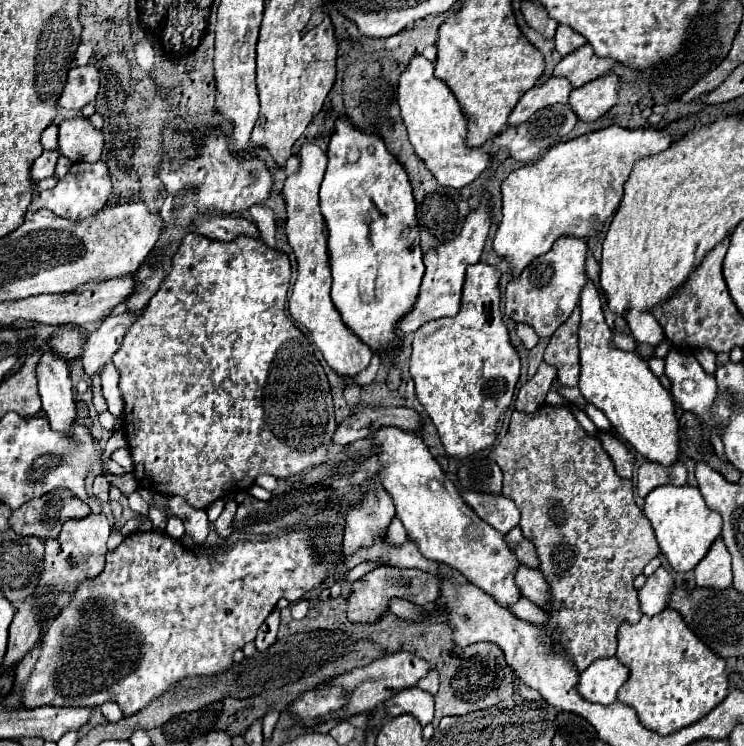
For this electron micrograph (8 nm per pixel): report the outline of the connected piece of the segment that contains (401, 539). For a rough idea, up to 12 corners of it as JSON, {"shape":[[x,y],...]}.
{"shape":[[396,516],[388,526],[387,539],[395,546],[408,540],[407,531]]}

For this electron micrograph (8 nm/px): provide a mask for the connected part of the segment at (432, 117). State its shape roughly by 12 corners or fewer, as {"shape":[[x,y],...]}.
{"shape":[[413,56],[397,102],[415,154],[441,186],[487,168],[433,62]]}

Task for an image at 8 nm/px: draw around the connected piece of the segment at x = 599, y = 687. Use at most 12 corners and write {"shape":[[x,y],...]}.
{"shape":[[599,658],[579,676],[585,700],[607,706],[629,670]]}

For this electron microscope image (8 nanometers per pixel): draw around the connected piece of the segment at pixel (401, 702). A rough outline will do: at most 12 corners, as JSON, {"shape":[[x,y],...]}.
{"shape":[[421,688],[395,692],[383,702],[385,722],[413,714],[423,726],[433,720],[433,696]]}

